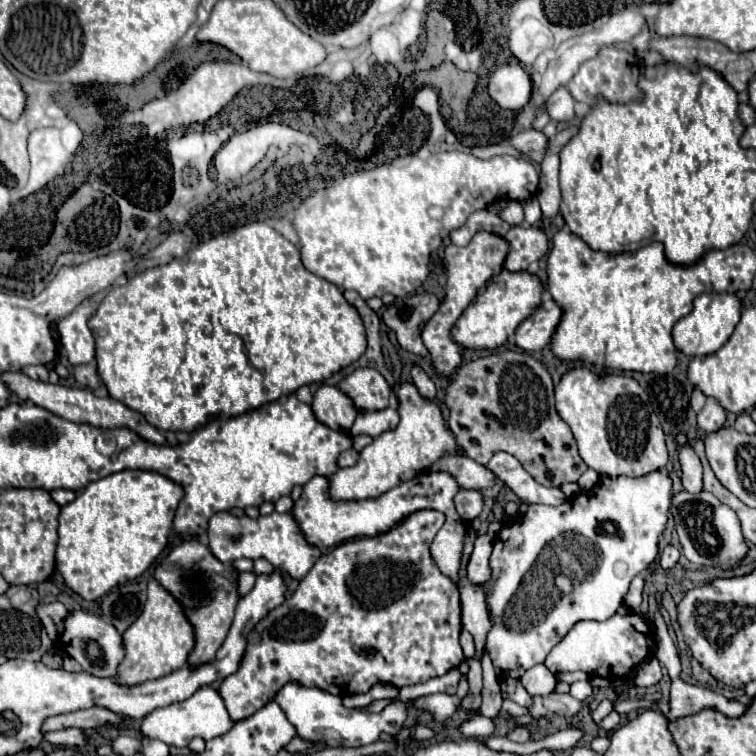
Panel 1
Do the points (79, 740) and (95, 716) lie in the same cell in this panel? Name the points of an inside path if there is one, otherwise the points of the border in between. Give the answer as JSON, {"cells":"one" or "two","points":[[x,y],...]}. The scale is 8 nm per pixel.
{"cells":"two","points":[[43,734],[46,734],[48,731],[55,731],[65,728],[76,728],[86,732]]}

